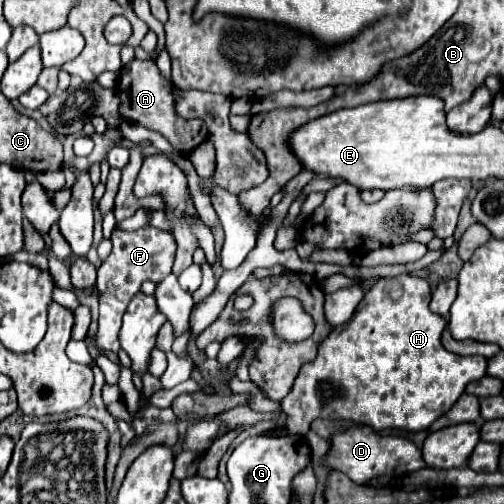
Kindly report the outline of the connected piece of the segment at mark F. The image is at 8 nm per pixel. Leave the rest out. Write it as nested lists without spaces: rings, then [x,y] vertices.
[[[149,221],[145,227],[135,231],[123,231],[115,229],[111,235],[113,251],[107,257],[107,261],[97,269],[97,289],[99,289],[99,331],[97,331],[97,343],[103,349],[119,351],[119,327],[121,317],[133,299],[135,293],[139,293],[143,281],[159,283],[159,279],[165,279],[171,273],[177,243],[173,233],[153,227]]]

